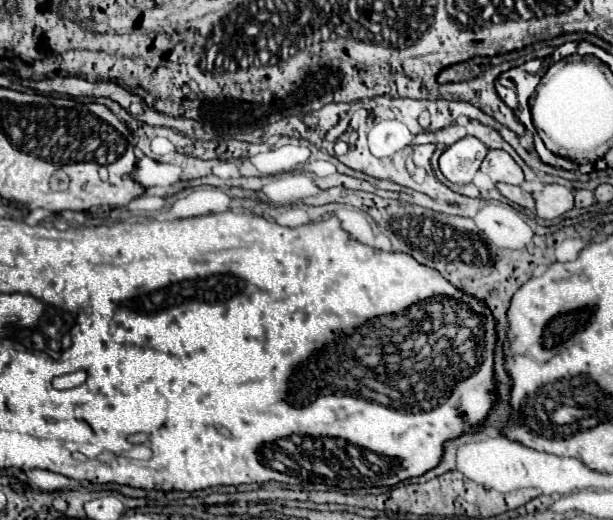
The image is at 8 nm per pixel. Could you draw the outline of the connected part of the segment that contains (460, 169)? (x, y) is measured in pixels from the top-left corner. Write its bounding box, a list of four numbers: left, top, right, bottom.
[440,137,488,185]

